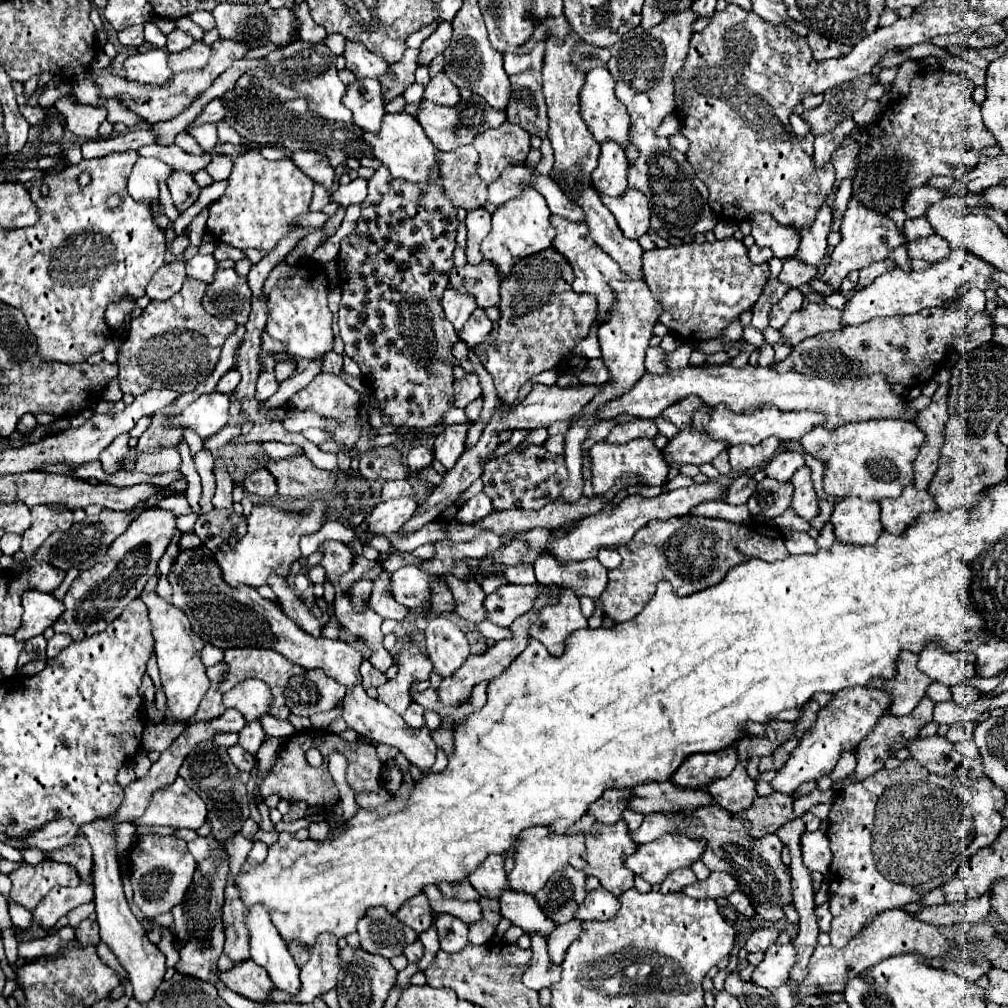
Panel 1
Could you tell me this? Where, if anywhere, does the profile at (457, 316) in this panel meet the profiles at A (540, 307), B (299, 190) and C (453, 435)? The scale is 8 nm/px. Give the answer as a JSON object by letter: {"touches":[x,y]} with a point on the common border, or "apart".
{"A":"apart","B":"apart","C":"apart"}

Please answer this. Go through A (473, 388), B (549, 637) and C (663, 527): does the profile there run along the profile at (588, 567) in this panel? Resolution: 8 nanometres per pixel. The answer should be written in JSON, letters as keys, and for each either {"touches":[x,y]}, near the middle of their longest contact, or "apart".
{"A":"apart","B":{"touches":[572,591]},"C":{"touches":[606,585]}}

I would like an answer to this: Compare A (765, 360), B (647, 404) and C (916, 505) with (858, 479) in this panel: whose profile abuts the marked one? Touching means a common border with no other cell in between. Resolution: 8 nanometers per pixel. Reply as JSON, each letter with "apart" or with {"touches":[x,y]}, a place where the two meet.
{"A":"apart","B":{"touches":[865,420]},"C":{"touches":[897,496]}}

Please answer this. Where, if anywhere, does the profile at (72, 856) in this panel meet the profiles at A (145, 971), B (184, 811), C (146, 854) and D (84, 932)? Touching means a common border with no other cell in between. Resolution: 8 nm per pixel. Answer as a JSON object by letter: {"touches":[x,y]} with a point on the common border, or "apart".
{"A":{"touches":[92,857]},"B":"apart","C":"apart","D":"apart"}

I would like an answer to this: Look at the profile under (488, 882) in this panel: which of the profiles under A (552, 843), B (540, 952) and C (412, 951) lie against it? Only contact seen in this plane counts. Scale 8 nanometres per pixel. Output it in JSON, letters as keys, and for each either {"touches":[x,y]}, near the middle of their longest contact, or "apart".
{"A":{"touches":[508,882]},"B":"apart","C":"apart"}

